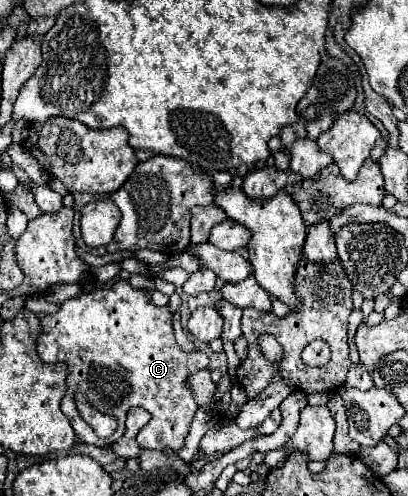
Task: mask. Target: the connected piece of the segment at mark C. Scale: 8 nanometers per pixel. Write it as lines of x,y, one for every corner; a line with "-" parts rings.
120,279
110,289
96,289
92,293
80,295
76,299
68,299
60,305
54,315
42,317
42,335
38,339
38,355
45,363
68,363
68,395
80,391
92,407
100,413
110,415
118,421
118,429
108,439
100,439
96,435
80,435
80,439
88,445
106,447
112,445
124,433
126,413
132,407
146,409
152,419
146,427
138,433
136,441
142,449
160,449
166,447
182,449
184,441
190,433
192,419
198,411
198,405
192,393
186,387
186,377
200,369
208,369
208,355
206,353
184,353
174,339
172,331
172,313
168,307
156,307
150,297
142,289
134,289
128,281

